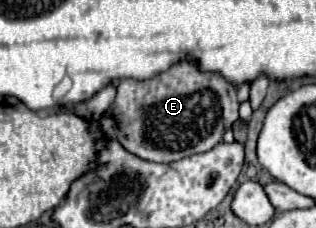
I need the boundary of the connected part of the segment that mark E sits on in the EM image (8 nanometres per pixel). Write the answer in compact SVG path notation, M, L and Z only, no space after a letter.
M179 62L153 80L143 80L143 82L121 80L117 84L117 98L111 108L111 114L115 120L111 136L119 140L125 150L129 150L131 154L143 160L173 162L191 154L207 152L213 146L217 146L223 140L225 128L239 118L237 110L239 110L237 92L229 82L225 82L219 74L201 72L191 62Z

